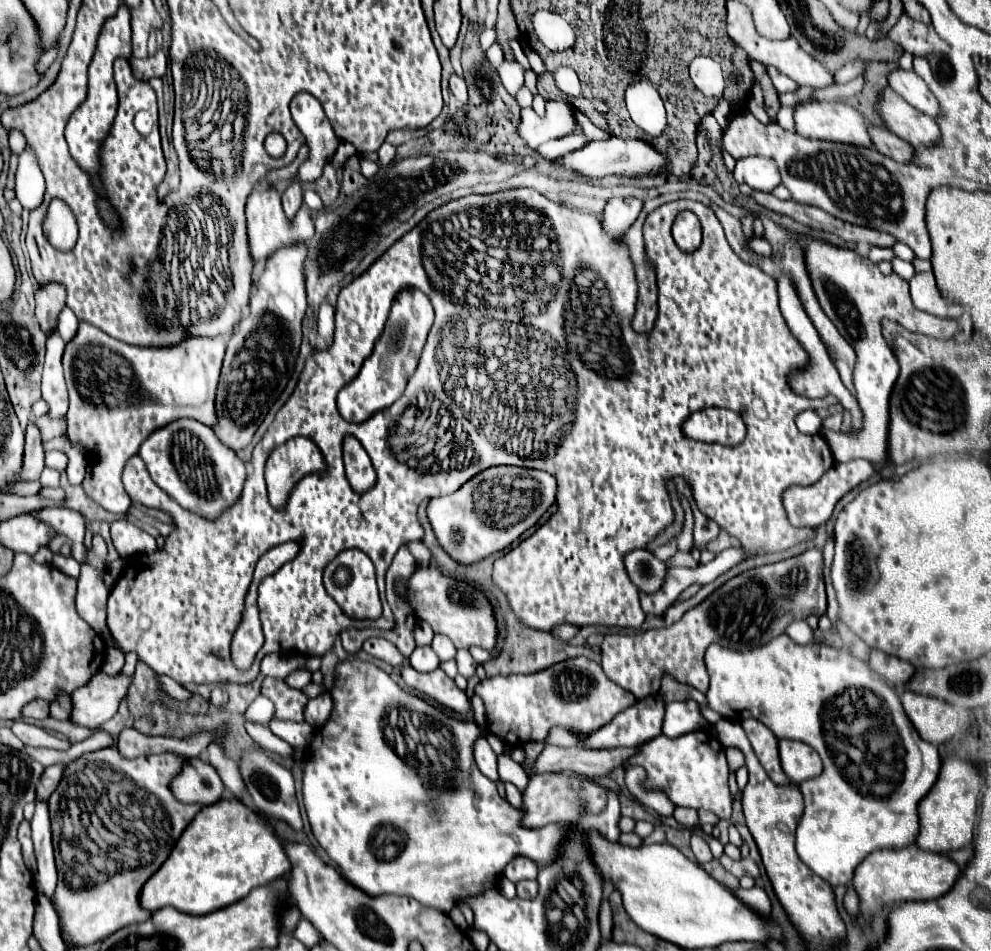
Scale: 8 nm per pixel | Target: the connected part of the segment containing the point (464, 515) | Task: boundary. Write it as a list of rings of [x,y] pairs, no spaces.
[[[490,467],[454,495],[430,499],[428,519],[446,553],[458,563],[470,565],[512,545],[524,531],[540,521],[554,501],[554,475],[524,467]]]

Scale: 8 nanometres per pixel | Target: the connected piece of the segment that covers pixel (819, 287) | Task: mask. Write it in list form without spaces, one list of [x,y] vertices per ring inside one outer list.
[[[802,237],[806,265],[810,271],[810,279],[814,283],[814,291],[818,301],[830,321],[836,325],[840,335],[854,347],[856,365],[854,365],[854,389],[858,403],[864,411],[864,427],[854,435],[846,433],[822,433],[830,443],[832,455],[836,461],[850,459],[866,459],[878,471],[888,459],[888,423],[890,423],[890,393],[898,379],[898,361],[886,343],[880,321],[890,319],[912,333],[922,333],[938,339],[950,339],[958,331],[956,319],[942,319],[930,313],[918,311],[914,303],[910,303],[908,281],[892,275],[882,275],[878,265],[866,257],[860,257],[852,249],[838,249],[826,243],[820,243],[810,237]]]

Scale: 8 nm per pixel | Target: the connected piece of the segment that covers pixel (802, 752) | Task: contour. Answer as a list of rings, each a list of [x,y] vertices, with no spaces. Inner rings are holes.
[[[780,739],[778,751],[780,751],[780,765],[792,783],[800,785],[806,779],[820,775],[822,759],[818,759],[818,753],[810,745],[802,741]]]

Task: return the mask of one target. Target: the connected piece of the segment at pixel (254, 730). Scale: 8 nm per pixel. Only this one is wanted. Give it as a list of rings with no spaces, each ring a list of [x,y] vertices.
[[[246,721],[244,723],[248,735],[266,751],[272,751],[272,753],[278,753],[282,757],[292,757],[294,755],[294,749],[282,741],[280,737],[272,735],[272,731],[266,727],[266,725],[260,725],[260,723],[252,723],[252,721]]]

